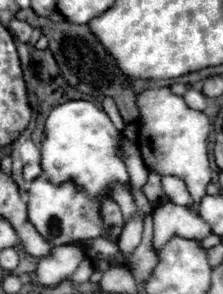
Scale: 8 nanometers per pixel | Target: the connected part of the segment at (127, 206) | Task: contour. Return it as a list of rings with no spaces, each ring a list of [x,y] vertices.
[[[116,186],[114,192],[112,192],[114,200],[120,204],[122,212],[124,212],[124,218],[126,222],[132,218],[132,214],[136,212],[136,204],[134,204],[134,198],[132,198],[132,192],[126,188],[126,186]]]

